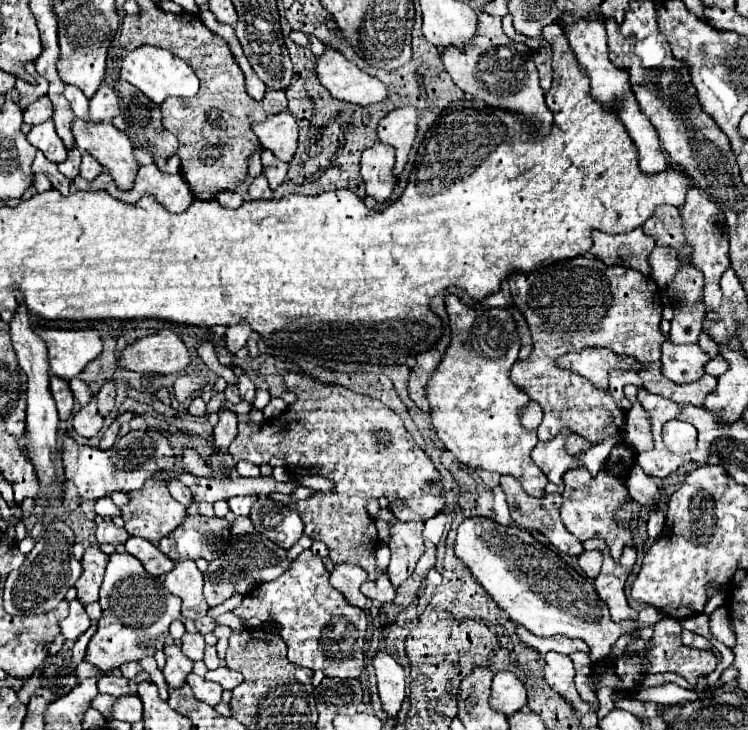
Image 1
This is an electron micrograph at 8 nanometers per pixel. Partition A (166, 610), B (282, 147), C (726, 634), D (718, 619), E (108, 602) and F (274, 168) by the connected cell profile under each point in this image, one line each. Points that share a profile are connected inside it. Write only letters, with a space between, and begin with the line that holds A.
A E
B
C D
F

